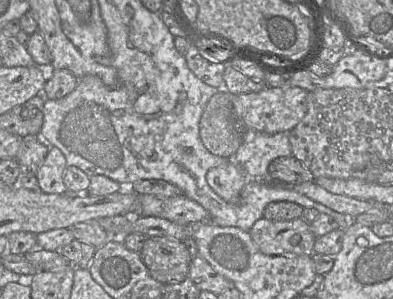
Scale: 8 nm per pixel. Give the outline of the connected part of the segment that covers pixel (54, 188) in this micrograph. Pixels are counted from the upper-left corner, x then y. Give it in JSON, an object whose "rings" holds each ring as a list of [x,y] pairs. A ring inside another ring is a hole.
{"rings":[[[50,146],[36,174],[41,191],[48,194],[64,194],[67,188],[63,182],[63,175],[67,166],[63,153],[57,147]]]}

